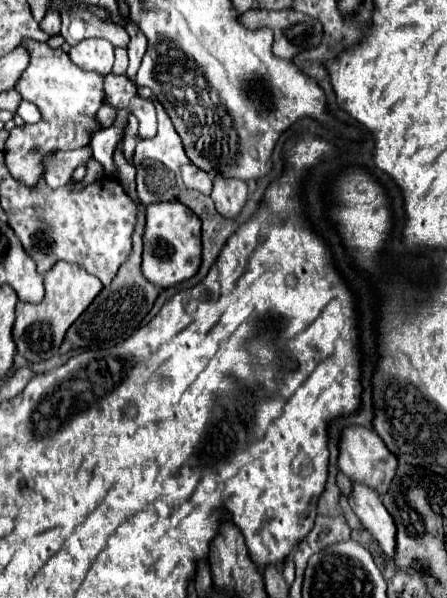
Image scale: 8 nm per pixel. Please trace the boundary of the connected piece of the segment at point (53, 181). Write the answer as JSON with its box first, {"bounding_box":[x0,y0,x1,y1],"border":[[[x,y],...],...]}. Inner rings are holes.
{"bounding_box":[46,148,92,186],"border":[[[80,148],[72,152],[56,152],[56,156],[48,156],[48,174],[46,174],[46,184],[48,186],[64,186],[76,166],[86,166],[88,160],[92,160],[92,148]]]}

